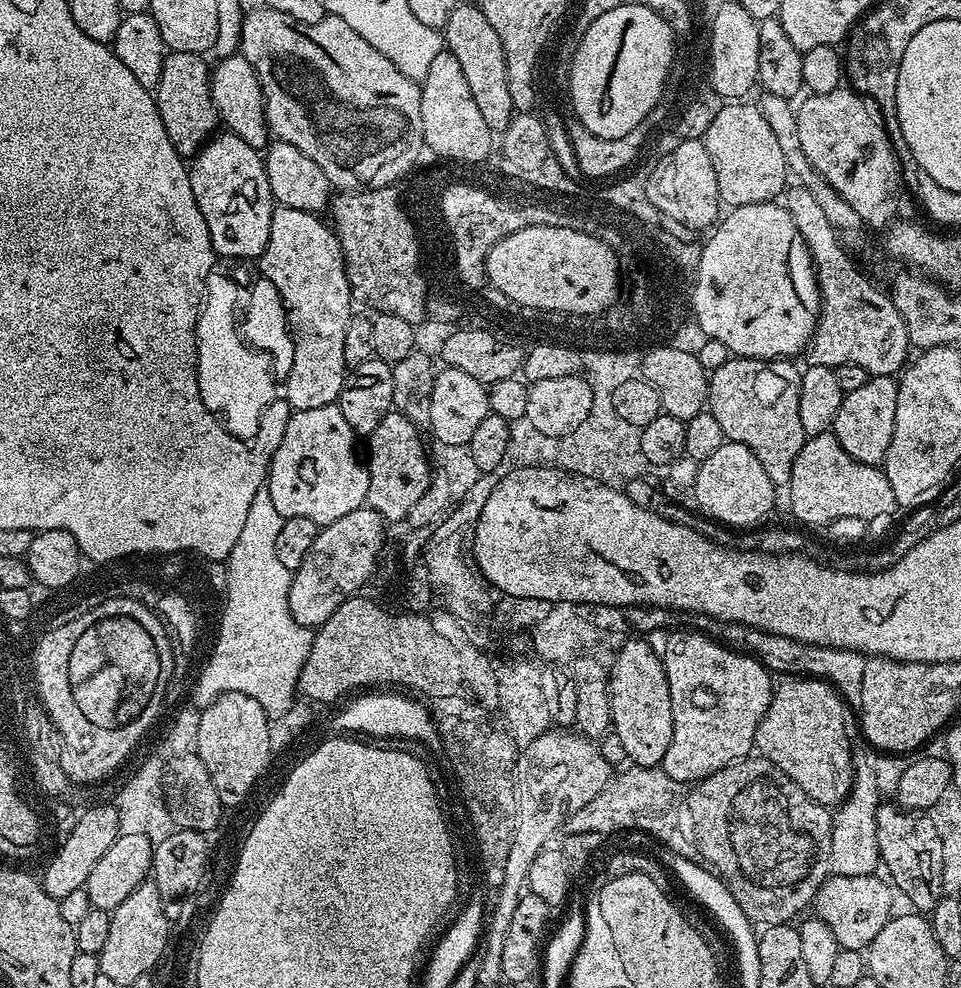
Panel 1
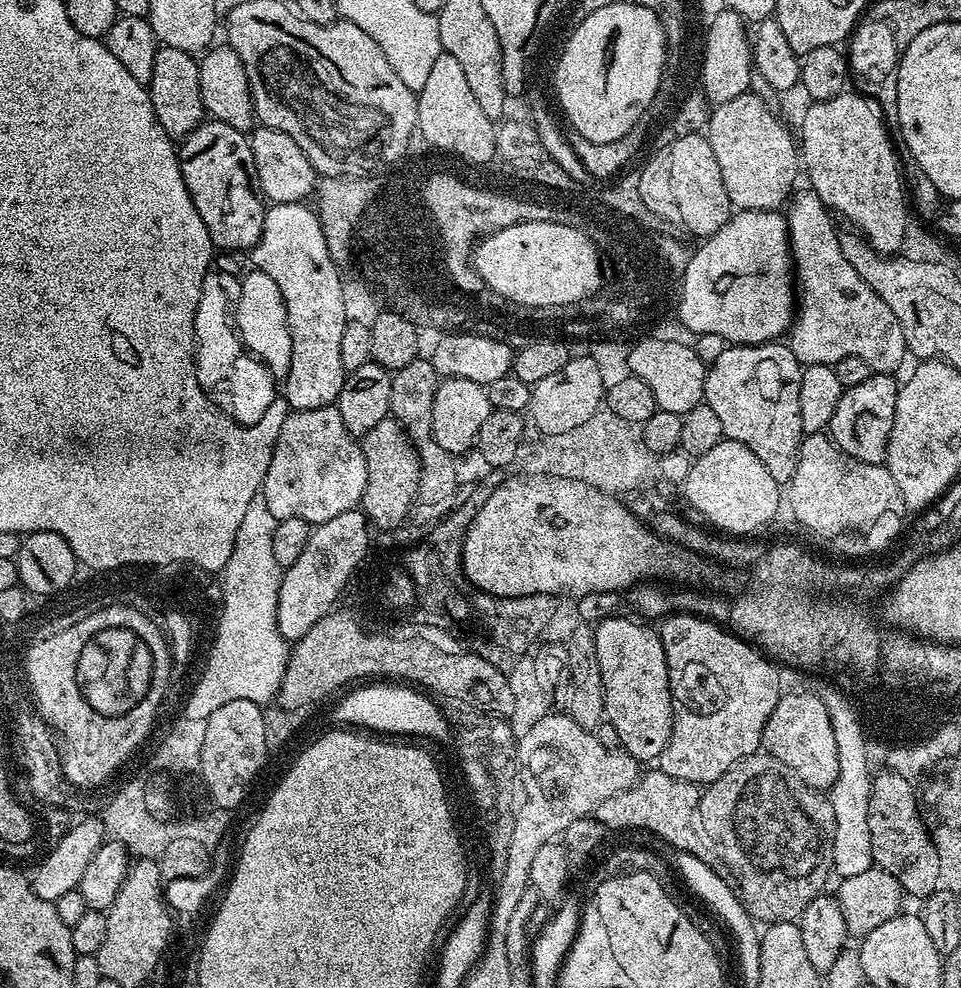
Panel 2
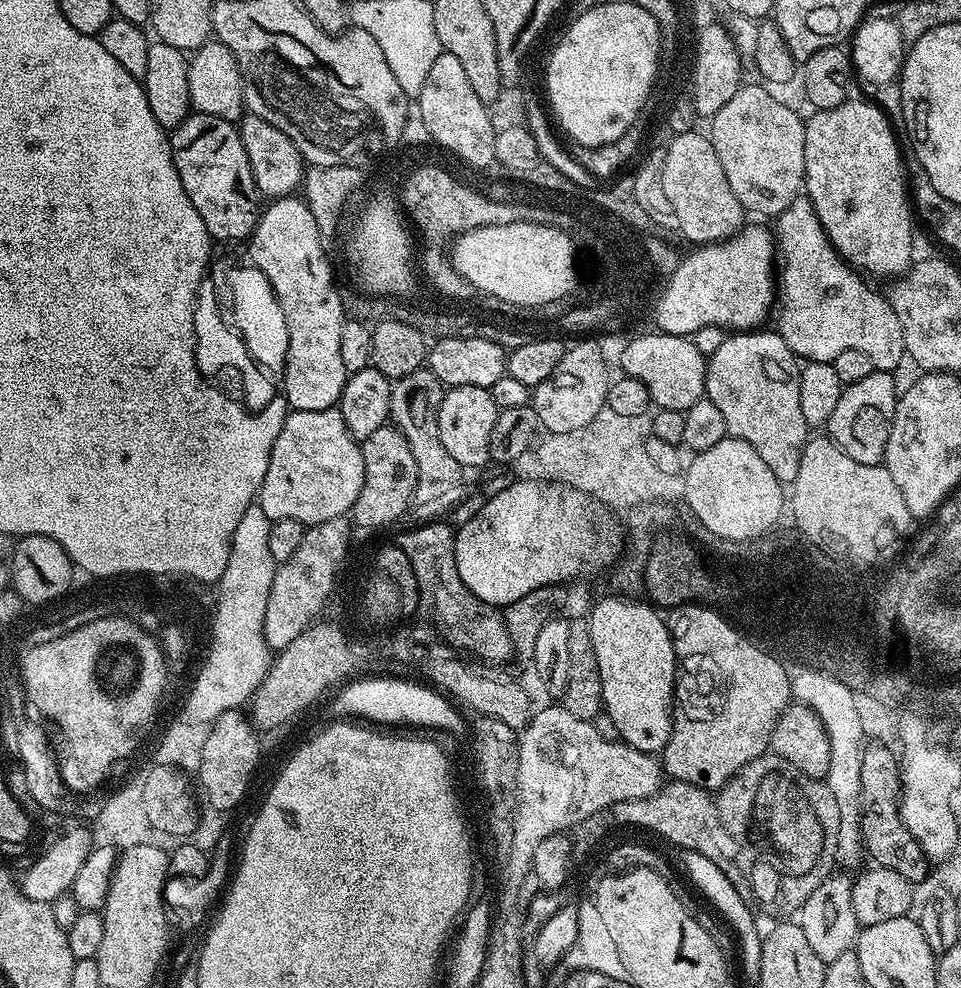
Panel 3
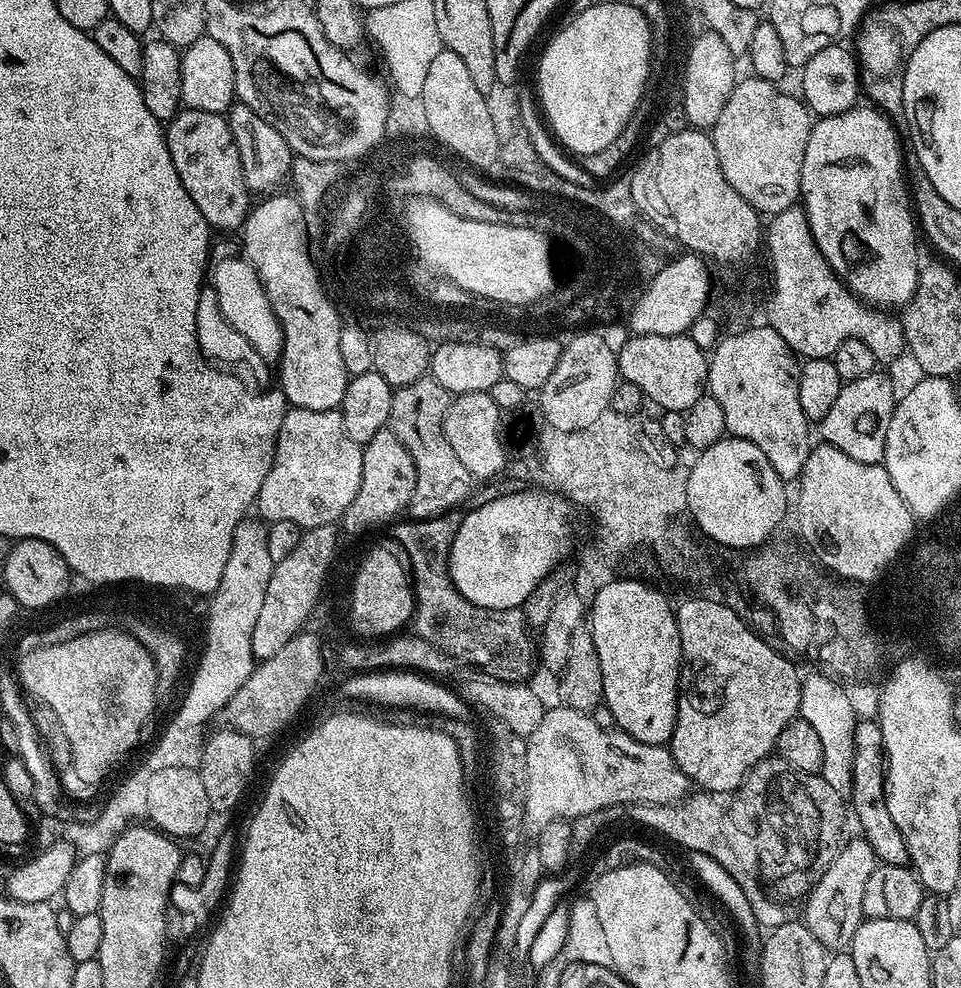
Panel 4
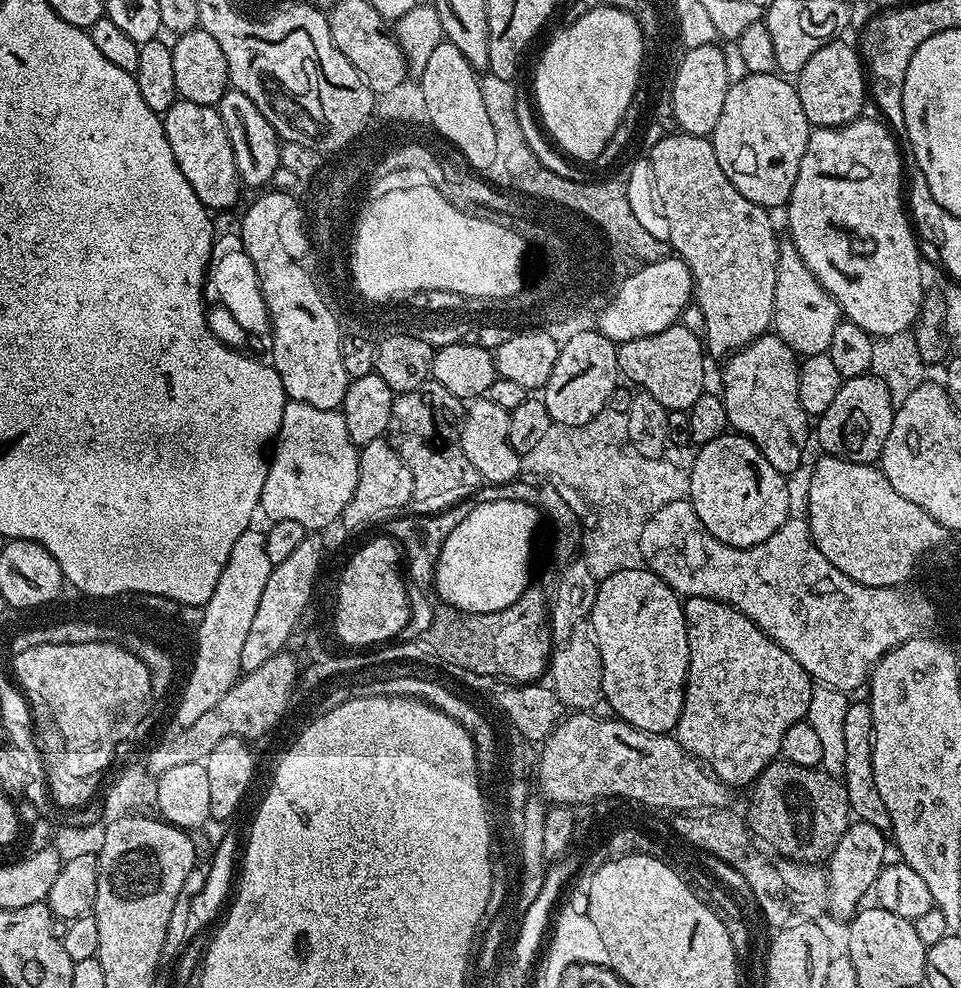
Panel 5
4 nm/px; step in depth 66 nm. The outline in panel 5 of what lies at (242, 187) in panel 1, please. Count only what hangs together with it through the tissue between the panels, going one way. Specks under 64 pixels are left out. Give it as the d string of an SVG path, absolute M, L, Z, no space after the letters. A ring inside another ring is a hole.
M177 98L162 113L162 119L164 133L170 142L170 150L174 150L174 162L178 170L186 174L186 182L194 186L194 194L198 194L205 208L235 209L242 181L238 174L238 166L234 162L234 150L230 146L230 138L226 138L226 130L222 126L219 111L213 106L202 106L198 102Z

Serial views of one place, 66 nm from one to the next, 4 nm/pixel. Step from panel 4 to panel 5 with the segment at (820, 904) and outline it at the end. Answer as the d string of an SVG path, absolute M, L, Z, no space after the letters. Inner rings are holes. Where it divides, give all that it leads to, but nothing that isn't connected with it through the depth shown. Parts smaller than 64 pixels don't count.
M856 820L848 825L841 840L826 861L828 878L827 911L833 912L843 922L851 921L861 907L864 895L873 891L878 874L889 859L890 840L883 829L870 826L870 822Z

